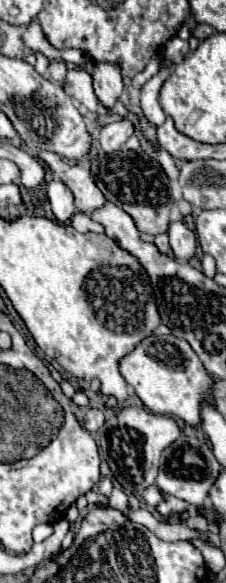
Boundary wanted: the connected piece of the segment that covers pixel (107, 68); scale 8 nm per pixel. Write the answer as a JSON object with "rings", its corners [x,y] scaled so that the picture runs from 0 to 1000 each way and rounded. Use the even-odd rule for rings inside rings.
{"rings":[[[389,106],[381,123],[416,137],[416,158],[425,158],[434,172],[469,185],[496,185],[504,175],[531,168],[531,161],[549,154],[531,110],[504,110],[504,106]]]}

